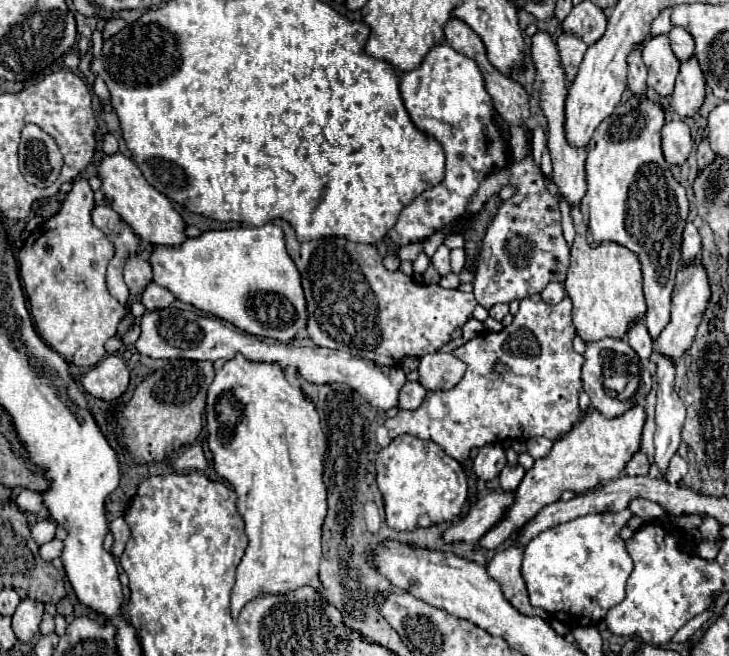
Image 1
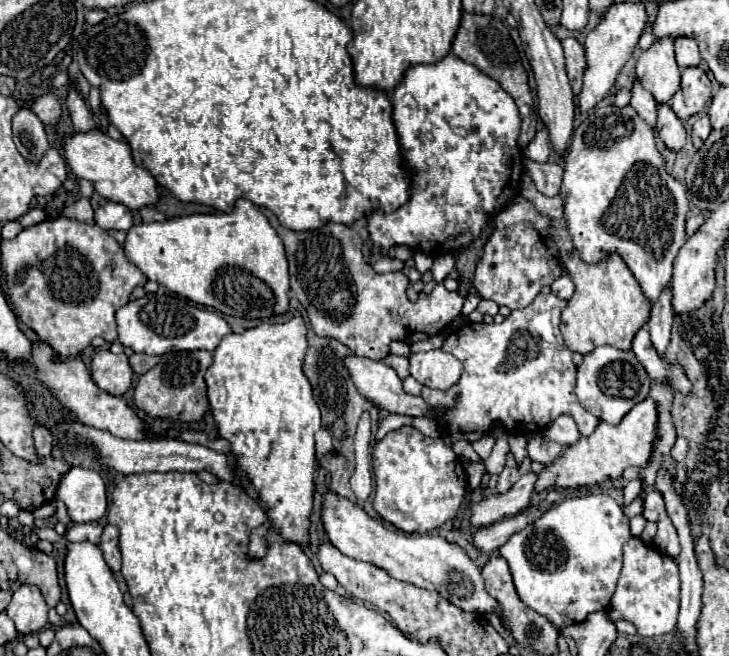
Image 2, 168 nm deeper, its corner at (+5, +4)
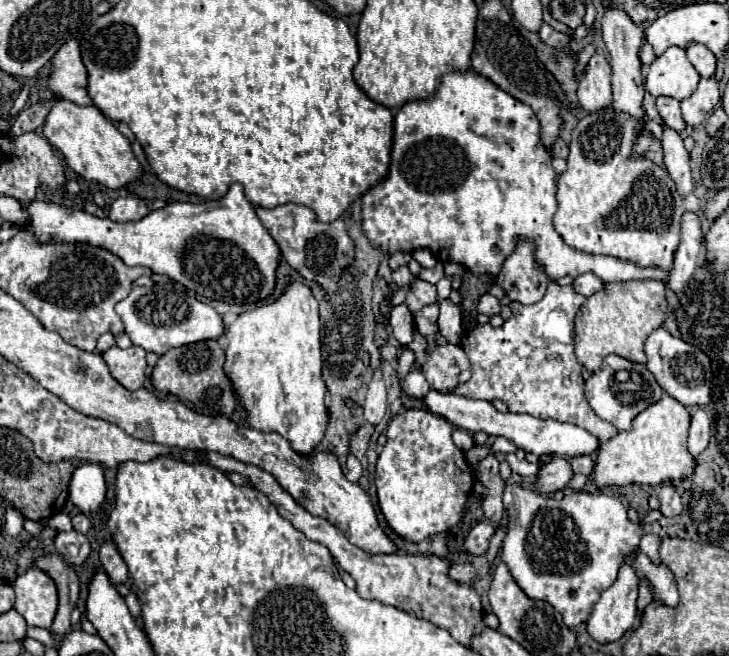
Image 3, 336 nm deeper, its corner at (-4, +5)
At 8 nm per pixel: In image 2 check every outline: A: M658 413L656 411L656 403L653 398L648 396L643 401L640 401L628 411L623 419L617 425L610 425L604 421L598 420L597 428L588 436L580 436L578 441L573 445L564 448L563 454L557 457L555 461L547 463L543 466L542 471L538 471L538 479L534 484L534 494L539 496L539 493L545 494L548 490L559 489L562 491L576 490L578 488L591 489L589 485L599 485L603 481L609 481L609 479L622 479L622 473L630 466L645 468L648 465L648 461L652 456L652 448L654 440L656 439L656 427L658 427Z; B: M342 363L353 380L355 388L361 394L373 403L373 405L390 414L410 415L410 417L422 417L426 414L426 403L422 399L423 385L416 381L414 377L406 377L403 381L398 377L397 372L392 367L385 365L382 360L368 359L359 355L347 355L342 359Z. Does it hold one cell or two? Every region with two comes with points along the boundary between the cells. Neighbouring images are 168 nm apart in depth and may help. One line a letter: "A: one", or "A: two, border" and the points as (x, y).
A: one
B: two, border (402, 381), (401, 387), (407, 393), (421, 396)

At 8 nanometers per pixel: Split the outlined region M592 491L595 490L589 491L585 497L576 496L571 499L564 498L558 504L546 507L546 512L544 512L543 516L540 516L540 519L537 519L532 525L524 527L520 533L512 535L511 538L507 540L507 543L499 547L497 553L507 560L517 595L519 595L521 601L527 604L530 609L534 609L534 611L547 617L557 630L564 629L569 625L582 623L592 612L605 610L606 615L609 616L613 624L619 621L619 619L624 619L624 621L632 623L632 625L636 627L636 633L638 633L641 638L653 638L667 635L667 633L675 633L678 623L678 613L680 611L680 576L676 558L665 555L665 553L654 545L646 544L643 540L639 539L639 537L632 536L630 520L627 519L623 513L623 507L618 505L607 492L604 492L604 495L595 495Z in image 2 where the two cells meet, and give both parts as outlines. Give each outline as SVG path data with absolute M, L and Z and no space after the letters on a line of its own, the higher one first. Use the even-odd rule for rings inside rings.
M595 490L585 497L564 498L558 504L546 507L540 519L512 535L497 552L507 560L521 601L547 617L557 630L582 623L592 612L604 611L609 606L622 571L622 547L632 536L630 520L623 513L623 507L607 492L595 495L592 491Z
M634 536L625 543L622 551L622 571L615 593L605 609L606 615L613 624L619 619L629 621L641 638L675 633L680 611L680 576L676 558Z

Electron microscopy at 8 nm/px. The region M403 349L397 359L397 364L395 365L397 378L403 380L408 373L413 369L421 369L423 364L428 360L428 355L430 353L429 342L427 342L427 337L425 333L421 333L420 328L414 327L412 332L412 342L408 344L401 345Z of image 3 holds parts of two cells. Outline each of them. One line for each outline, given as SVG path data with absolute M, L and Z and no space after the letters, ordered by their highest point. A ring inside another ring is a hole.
M417 326L414 327L414 331L412 332L412 342L408 344L401 345L401 348L409 349L414 352L414 356L416 356L416 360L413 363L413 369L421 369L423 364L428 360L428 355L430 353L429 342L427 342L427 337L425 333L421 333L420 328Z
M404 348L398 355L397 364L395 365L397 378L403 380L413 368L413 363L416 356L412 350Z

